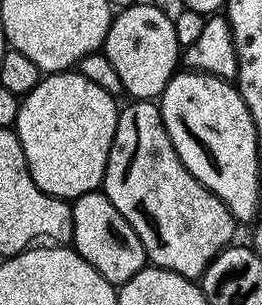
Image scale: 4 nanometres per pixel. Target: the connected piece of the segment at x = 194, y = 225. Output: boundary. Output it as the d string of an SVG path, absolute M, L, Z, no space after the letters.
M130 100L118 111L116 136L108 156L106 174L102 178L101 189L116 204L120 216L132 224L140 244L144 244L147 259L162 270L171 270L185 278L201 279L202 273L212 264L214 257L235 241L236 223L228 208L204 184L200 184L184 168L176 148L164 128L162 111L154 100Z

